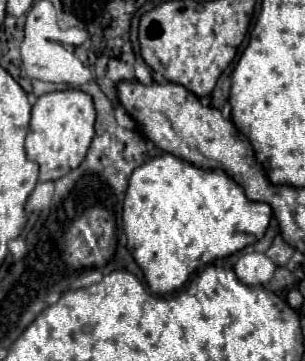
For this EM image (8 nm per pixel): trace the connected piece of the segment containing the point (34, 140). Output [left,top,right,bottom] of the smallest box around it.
[26,89,96,181]

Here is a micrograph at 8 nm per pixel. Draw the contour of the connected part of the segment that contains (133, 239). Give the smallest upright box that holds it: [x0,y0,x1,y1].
[122,153,270,295]

